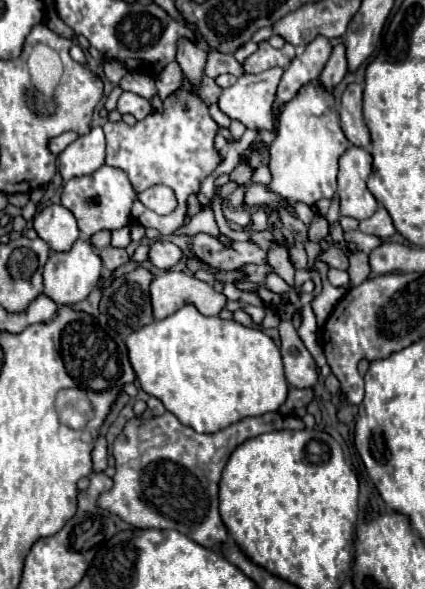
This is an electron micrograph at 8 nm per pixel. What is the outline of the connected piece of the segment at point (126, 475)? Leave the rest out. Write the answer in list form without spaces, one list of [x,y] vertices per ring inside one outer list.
[[[170,412],[150,420],[134,416],[114,442],[114,486],[108,494],[98,498],[98,506],[118,514],[134,528],[178,530],[206,548],[224,544],[228,534],[218,514],[218,482],[230,454],[250,438],[284,428],[302,430],[304,424],[296,416],[286,418],[274,412],[244,418],[216,434],[198,434],[180,424],[180,420]]]

